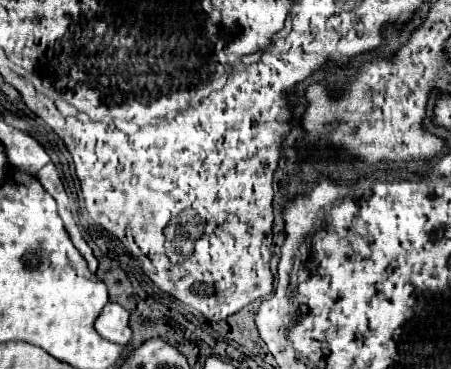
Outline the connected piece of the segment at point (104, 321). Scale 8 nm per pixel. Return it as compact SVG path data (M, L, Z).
M108 303L96 321L96 329L104 339L126 347L128 341L132 339L130 313L118 303Z

